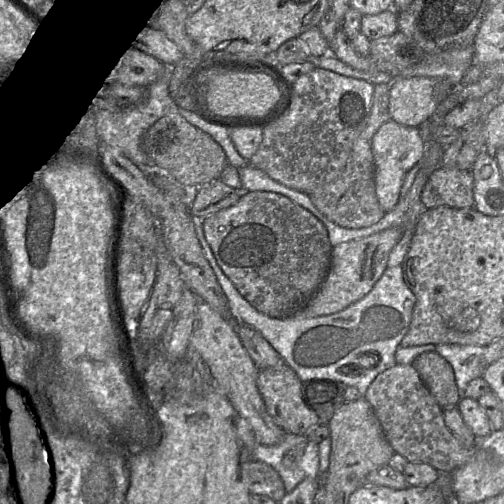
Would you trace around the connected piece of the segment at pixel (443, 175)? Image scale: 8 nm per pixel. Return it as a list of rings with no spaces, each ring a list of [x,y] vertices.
[[[440,166],[434,170],[421,191],[424,209],[438,206],[474,208],[474,176],[471,170]]]

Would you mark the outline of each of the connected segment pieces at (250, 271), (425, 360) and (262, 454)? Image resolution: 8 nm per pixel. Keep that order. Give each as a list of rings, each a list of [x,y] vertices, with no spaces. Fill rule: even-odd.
[[[249,191],[235,205],[202,220],[217,264],[259,312],[285,318],[313,297],[331,266],[333,246],[325,225],[284,195]]]
[[[436,351],[423,352],[412,366],[443,409],[457,406],[461,398],[453,367],[445,358]]]
[[[285,433],[275,445],[258,444],[251,459],[273,467],[281,476],[287,493],[306,478],[318,478],[320,474],[319,444],[306,434]]]

